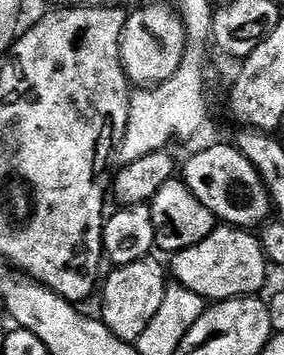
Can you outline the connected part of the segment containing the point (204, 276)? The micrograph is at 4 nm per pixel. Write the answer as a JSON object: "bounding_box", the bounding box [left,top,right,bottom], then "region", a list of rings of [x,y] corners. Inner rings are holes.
{"bounding_box":[167,225,267,303],"region":[[[218,225],[211,236],[207,236],[207,240],[186,250],[178,250],[170,257],[173,259],[167,262],[167,266],[172,281],[214,303],[223,302],[226,298],[256,295],[260,291],[257,289],[265,282],[267,259],[254,235],[252,238],[249,234],[252,233],[245,228]]]}

